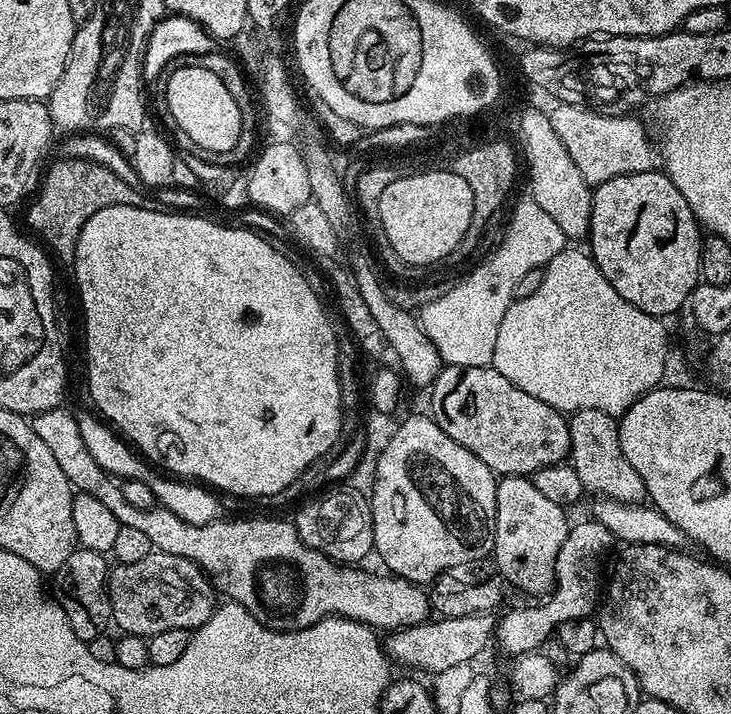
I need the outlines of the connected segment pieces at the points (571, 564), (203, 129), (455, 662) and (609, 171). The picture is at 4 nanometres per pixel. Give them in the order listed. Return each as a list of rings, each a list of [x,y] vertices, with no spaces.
[[[591,518],[580,520],[569,527],[566,542],[562,542],[562,550],[558,550],[556,563],[556,586],[550,595],[543,601],[548,608],[548,620],[552,620],[554,627],[562,622],[591,617],[597,611],[602,600],[602,576],[600,580],[600,567],[604,564],[604,555],[608,547],[614,544],[614,538],[602,522]]]
[[[201,68],[175,70],[163,85],[162,92],[173,122],[197,144],[197,149],[208,154],[229,152],[238,142],[242,130],[238,102],[234,102],[234,94],[222,86],[218,74],[210,74],[210,70]]]
[[[487,612],[466,618],[429,618],[423,624],[389,631],[383,637],[382,647],[393,665],[401,664],[404,668],[417,668],[420,672],[435,674],[454,666],[472,664],[475,656],[488,643],[493,643],[496,622],[497,617]]]
[[[557,103],[555,107],[548,112],[550,125],[590,186],[631,172],[650,172],[657,167],[657,149],[653,141],[652,144],[648,141],[648,132],[638,121],[628,116],[604,117],[600,113],[603,111],[583,104]]]

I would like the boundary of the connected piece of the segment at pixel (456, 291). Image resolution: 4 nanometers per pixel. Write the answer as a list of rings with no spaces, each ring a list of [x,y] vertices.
[[[524,194],[514,206],[506,232],[495,248],[453,290],[420,310],[418,319],[441,359],[454,368],[489,367],[494,356],[495,339],[506,310],[516,295],[518,281],[529,270],[547,267],[550,258],[566,247],[566,237],[550,214],[532,195]]]

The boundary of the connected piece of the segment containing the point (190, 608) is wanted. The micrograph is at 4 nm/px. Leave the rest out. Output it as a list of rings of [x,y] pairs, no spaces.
[[[155,550],[138,562],[116,564],[108,574],[108,597],[112,607],[112,624],[120,627],[121,633],[145,638],[162,634],[162,630],[178,630],[179,628],[199,630],[214,615],[218,607],[212,581],[205,576],[197,564],[186,558],[178,558],[174,554]]]

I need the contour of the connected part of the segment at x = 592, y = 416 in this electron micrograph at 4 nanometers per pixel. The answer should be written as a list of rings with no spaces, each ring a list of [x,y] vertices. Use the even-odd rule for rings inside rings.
[[[593,408],[578,410],[568,416],[568,429],[572,443],[570,463],[574,470],[578,470],[578,479],[585,493],[596,498],[617,500],[620,504],[638,504],[645,499],[644,483],[638,470],[634,470],[626,454],[622,454],[617,417]]]

